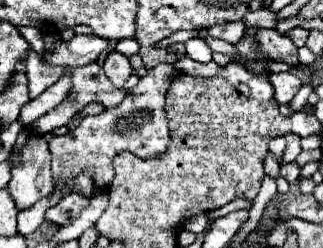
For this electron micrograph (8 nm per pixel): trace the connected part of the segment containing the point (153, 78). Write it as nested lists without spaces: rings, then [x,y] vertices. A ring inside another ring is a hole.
[[[172,64],[154,66],[136,84],[136,96],[126,96],[120,106],[106,108],[96,116],[84,116],[82,122],[68,134],[52,137],[48,143],[52,155],[52,176],[54,186],[64,182],[62,196],[76,192],[82,198],[92,198],[104,192],[114,180],[114,156],[122,150],[136,156],[158,156],[168,148],[170,130],[164,114],[164,96],[176,74],[178,70]]]

